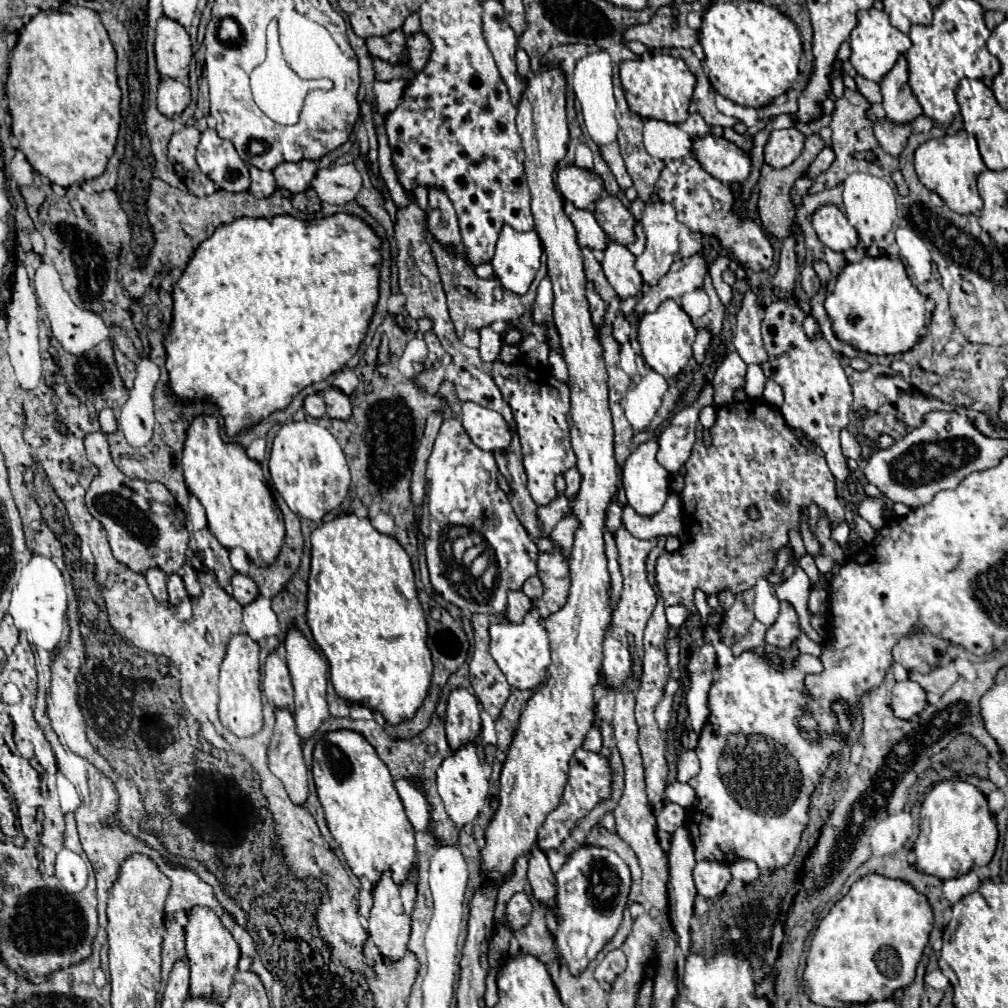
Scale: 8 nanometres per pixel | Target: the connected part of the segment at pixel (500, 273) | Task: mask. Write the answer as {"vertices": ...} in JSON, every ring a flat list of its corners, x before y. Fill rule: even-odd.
{"vertices":[[510,225,500,231,492,263,494,277,504,289,524,295,540,267,542,245,536,231,518,233]]}

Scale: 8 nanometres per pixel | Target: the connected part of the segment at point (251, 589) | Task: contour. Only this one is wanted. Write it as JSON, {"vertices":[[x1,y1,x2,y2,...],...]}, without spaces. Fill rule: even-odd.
{"vertices":[[234,573,232,577,232,597,240,603,240,605,248,605,252,603,256,597,258,597,258,587,256,583,248,577,248,575,240,575,240,573]]}

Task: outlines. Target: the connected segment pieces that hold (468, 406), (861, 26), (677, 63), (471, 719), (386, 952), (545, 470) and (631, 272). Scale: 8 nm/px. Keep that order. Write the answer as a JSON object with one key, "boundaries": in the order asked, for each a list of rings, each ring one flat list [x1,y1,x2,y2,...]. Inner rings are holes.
{"boundaries":[[[462,403,460,421,470,439,484,451,506,453,512,443,512,431,504,417,488,407,476,403]],[[870,7,870,9,864,9,864,11,858,13,858,25,850,33,850,47,852,47,850,63,854,65,854,69,862,77,878,83,894,67,896,59,912,47,912,41,910,41,908,35,900,33,896,27,890,25,890,19,884,11,878,11,878,9]],[[646,53,640,59,630,59,620,65,620,81,632,113,640,115,642,119,652,117,676,125,686,121,696,77,682,59,662,53]],[[454,689,448,697,446,735,450,749,460,749,464,741,476,741,482,731,480,705,476,695,466,689]],[[416,869,412,871,410,879,404,885,394,883,390,873,382,875,378,885,374,887,374,907,370,911,368,939,364,943,364,957,366,957,366,965,368,967,374,967,376,961,380,961,380,959,400,961,404,957,406,945,408,945,410,915,412,915,414,899,416,899]],[[524,359,514,365,496,361,492,365,492,379,498,385,504,401,510,405,518,427,524,469,528,475,528,491,538,505,548,505,558,497,558,491,554,487,556,475,576,465,576,455,570,445,566,421,570,409,570,389,566,383,560,383,552,373,534,371]],[[614,241,608,243,608,249,604,251,604,255,606,257,604,257,602,269,608,283,618,293,618,297,628,299,638,295,638,291,642,289,642,277,634,269,636,257,624,245,618,245]]]}

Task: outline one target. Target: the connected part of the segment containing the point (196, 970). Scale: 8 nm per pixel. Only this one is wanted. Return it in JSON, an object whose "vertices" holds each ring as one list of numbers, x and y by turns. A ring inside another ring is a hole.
{"vertices":[[208,907,192,909,186,925,186,951,190,965,190,995,208,997,216,1003,224,1003,230,997,240,949,232,935,224,929,220,919]]}

